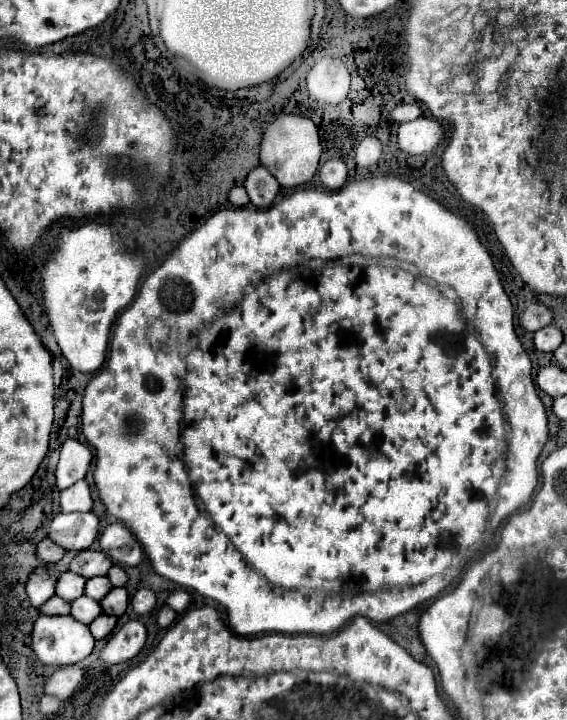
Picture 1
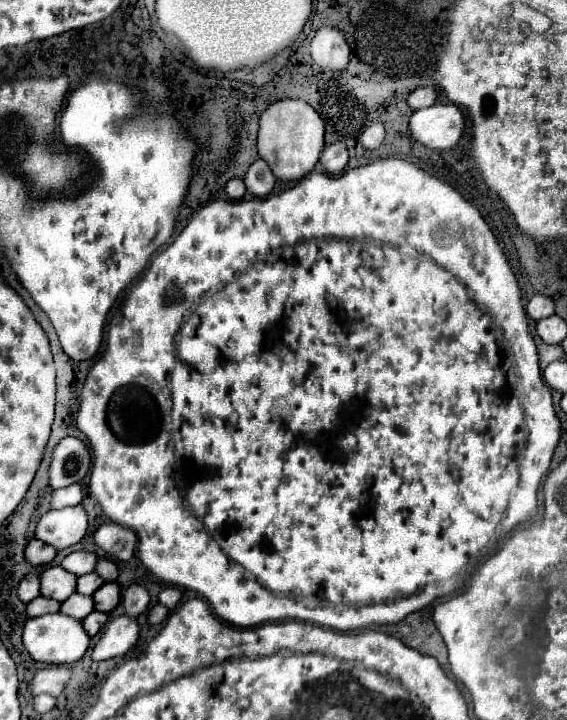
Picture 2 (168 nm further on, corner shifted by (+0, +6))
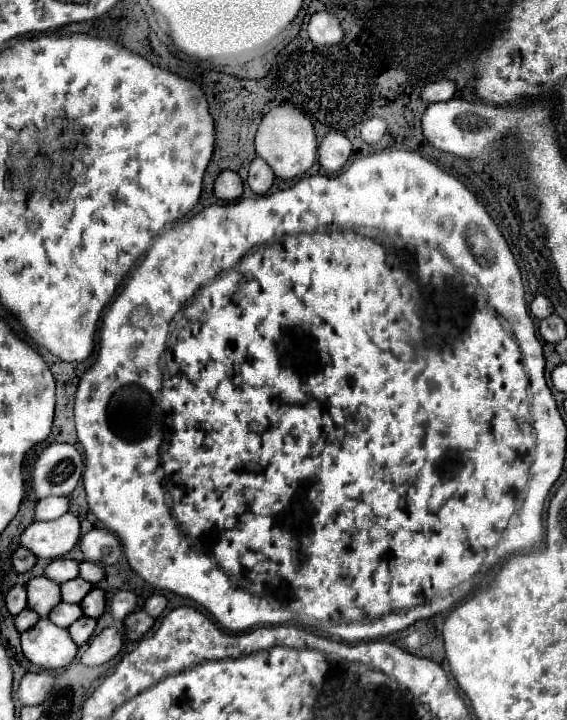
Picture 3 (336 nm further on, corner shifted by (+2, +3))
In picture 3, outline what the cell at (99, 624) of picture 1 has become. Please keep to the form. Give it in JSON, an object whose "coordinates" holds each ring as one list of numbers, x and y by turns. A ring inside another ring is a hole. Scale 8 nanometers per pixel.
{"coordinates":[[81,617,81,619,77,619,73,625,69,625,67,631,69,631,69,637,71,637,77,645,83,645,83,643,91,637,93,629,95,629,95,621,89,619,89,617]]}

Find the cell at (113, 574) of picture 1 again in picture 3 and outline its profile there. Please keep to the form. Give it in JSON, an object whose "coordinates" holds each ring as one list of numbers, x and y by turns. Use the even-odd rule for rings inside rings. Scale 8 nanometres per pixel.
{"coordinates":[[83,561,79,563,79,577,89,581,91,585,95,585,99,579,103,579,103,569,95,563,89,563,89,561]]}

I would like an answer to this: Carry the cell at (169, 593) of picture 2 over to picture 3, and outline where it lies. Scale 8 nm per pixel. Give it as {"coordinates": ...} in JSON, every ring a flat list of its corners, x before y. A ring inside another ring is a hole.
{"coordinates":[[155,593,155,595,151,595,151,597,147,597,147,599,145,599,145,603,143,603,143,611,145,611,147,615,151,615,151,617,155,617,155,619,157,619,157,617,163,613,165,605,167,605,165,595]]}

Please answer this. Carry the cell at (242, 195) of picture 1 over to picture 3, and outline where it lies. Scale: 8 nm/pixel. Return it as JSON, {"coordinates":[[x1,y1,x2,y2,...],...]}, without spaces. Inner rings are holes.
{"coordinates":[[223,171,213,185,213,193,221,201,237,201,243,195,243,181,235,171]]}

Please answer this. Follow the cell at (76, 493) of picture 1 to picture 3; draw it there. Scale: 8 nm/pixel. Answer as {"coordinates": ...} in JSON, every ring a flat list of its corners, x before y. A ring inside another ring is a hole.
{"coordinates":[[45,497,35,505,35,521,51,521,69,511,67,497]]}

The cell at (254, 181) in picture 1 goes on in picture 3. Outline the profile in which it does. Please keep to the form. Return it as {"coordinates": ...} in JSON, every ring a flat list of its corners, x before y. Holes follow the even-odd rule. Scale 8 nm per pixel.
{"coordinates":[[255,157,249,167,249,177,247,177,251,191,257,195,265,195,271,189,273,179,275,179,275,175,273,175,271,167,261,157]]}

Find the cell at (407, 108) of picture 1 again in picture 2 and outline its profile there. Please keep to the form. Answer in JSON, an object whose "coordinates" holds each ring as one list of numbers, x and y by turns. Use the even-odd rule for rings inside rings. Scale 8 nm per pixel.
{"coordinates":[[417,88,415,92,409,94,407,104,411,106,411,110,419,110,419,108,427,108,433,106,437,100,437,94,433,88]]}

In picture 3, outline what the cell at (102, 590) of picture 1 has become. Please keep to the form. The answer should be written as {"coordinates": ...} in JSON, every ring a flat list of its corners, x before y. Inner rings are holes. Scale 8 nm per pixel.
{"coordinates":[[71,579,67,583,61,585,61,601,65,603,81,603,81,599,93,589,91,583,87,583,85,579]]}

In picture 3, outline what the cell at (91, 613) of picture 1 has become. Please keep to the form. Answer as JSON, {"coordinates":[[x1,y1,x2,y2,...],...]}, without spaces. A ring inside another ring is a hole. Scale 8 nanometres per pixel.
{"coordinates":[[57,603,57,607,53,607,51,611,51,623,55,623,57,627,67,629,71,623,75,623,79,617,83,615,79,605,71,605,71,603]]}

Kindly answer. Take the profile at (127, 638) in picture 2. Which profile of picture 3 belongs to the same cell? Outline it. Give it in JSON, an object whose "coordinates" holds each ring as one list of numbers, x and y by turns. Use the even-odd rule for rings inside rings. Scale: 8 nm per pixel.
{"coordinates":[[115,627,103,629,99,635,95,635,89,641,87,651,81,655,81,663,83,665,103,665,119,653,121,645,123,645,123,637]]}

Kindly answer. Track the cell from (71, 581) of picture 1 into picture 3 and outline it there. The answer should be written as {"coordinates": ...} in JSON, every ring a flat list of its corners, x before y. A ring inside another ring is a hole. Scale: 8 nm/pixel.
{"coordinates":[[33,577,27,585,27,607,37,611,41,619,49,615,49,611,61,601,61,589,47,577]]}

